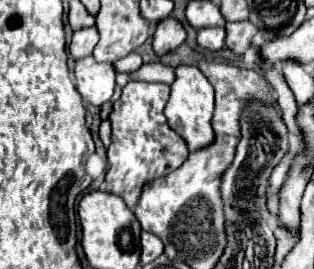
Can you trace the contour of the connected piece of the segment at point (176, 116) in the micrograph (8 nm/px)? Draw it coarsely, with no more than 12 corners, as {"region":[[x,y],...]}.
{"region":[[178,65],[164,113],[190,151],[212,143],[214,87]]}

